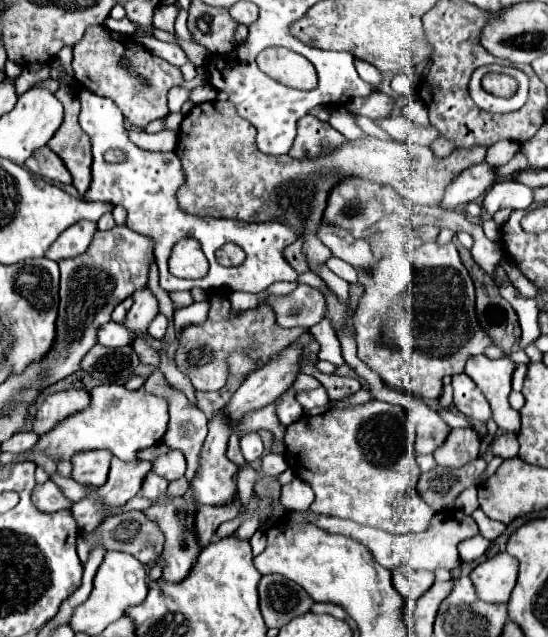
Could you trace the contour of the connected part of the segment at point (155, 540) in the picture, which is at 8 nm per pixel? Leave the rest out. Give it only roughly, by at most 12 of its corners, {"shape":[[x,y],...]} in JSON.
{"shape":[[142,512],[106,518],[78,536],[83,564],[99,544],[142,564],[160,558],[164,536]]}

